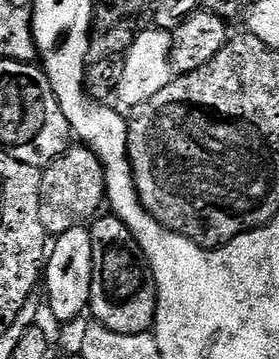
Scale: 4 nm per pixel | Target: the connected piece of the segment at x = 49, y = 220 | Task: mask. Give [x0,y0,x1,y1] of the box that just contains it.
[39,144,107,236]

